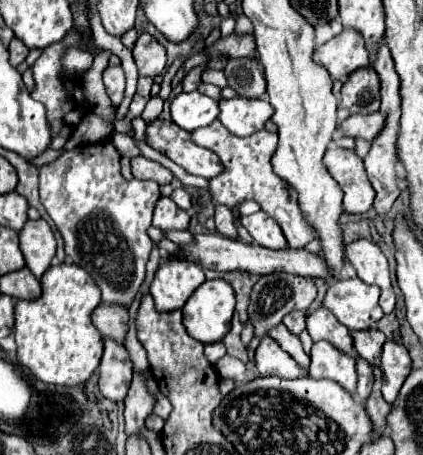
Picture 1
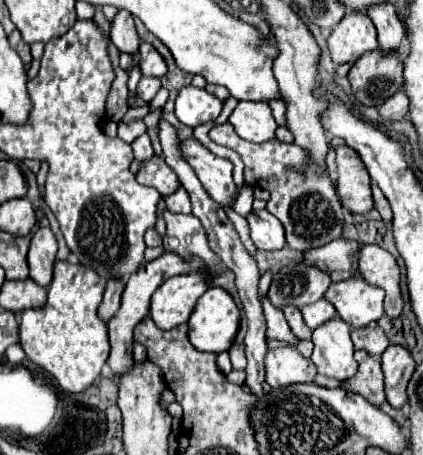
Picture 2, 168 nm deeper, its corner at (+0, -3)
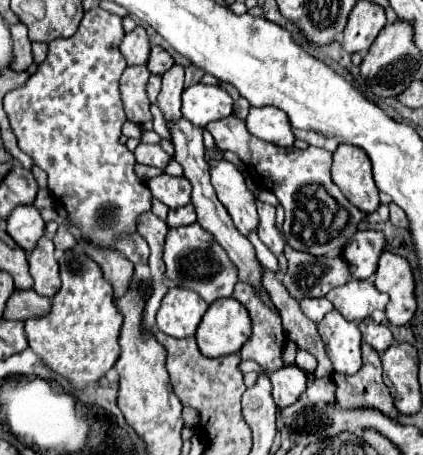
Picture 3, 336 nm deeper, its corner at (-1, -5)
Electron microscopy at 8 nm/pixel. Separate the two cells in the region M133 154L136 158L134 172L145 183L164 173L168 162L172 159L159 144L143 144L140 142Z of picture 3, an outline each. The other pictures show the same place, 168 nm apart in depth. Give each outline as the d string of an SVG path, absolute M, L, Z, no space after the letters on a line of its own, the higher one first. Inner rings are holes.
M140 142L133 154L136 158L136 163L162 170L165 170L168 162L172 159L159 144L143 144Z
M136 163L134 172L135 174L137 174L138 178L141 178L141 180L144 180L144 182L146 183L151 180L151 178L164 173L164 170L154 168L153 166Z

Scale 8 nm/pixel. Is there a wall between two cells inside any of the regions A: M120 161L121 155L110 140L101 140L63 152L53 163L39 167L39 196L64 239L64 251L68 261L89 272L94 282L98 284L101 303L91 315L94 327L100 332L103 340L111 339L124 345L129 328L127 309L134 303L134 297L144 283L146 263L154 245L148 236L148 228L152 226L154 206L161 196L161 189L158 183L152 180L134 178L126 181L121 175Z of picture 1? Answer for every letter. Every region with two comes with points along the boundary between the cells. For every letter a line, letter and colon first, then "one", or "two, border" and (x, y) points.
A: two, border (101, 302), (116, 303), (122, 305), (126, 310)

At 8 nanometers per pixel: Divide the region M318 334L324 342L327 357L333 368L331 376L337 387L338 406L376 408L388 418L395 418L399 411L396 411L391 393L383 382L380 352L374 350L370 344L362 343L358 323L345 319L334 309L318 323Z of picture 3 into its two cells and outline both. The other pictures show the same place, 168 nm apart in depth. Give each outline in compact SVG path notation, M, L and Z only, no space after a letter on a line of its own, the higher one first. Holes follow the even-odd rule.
M337 309L318 323L318 334L333 368L333 373L354 376L362 365L362 336L358 323L345 319Z
M362 343L362 365L354 376L332 373L336 384L336 403L342 407L376 408L388 418L395 418L396 411L391 393L382 377L380 352L370 344Z

